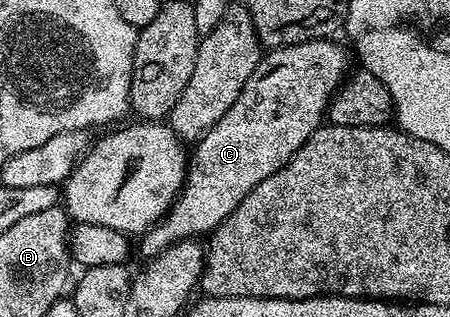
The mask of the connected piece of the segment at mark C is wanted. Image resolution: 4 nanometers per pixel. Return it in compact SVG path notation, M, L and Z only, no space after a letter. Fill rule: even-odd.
M326 38L286 44L262 55L231 110L196 141L181 193L169 211L140 237L143 255L156 258L181 240L212 233L259 182L271 178L322 127L329 101L347 76L345 52L335 41Z

